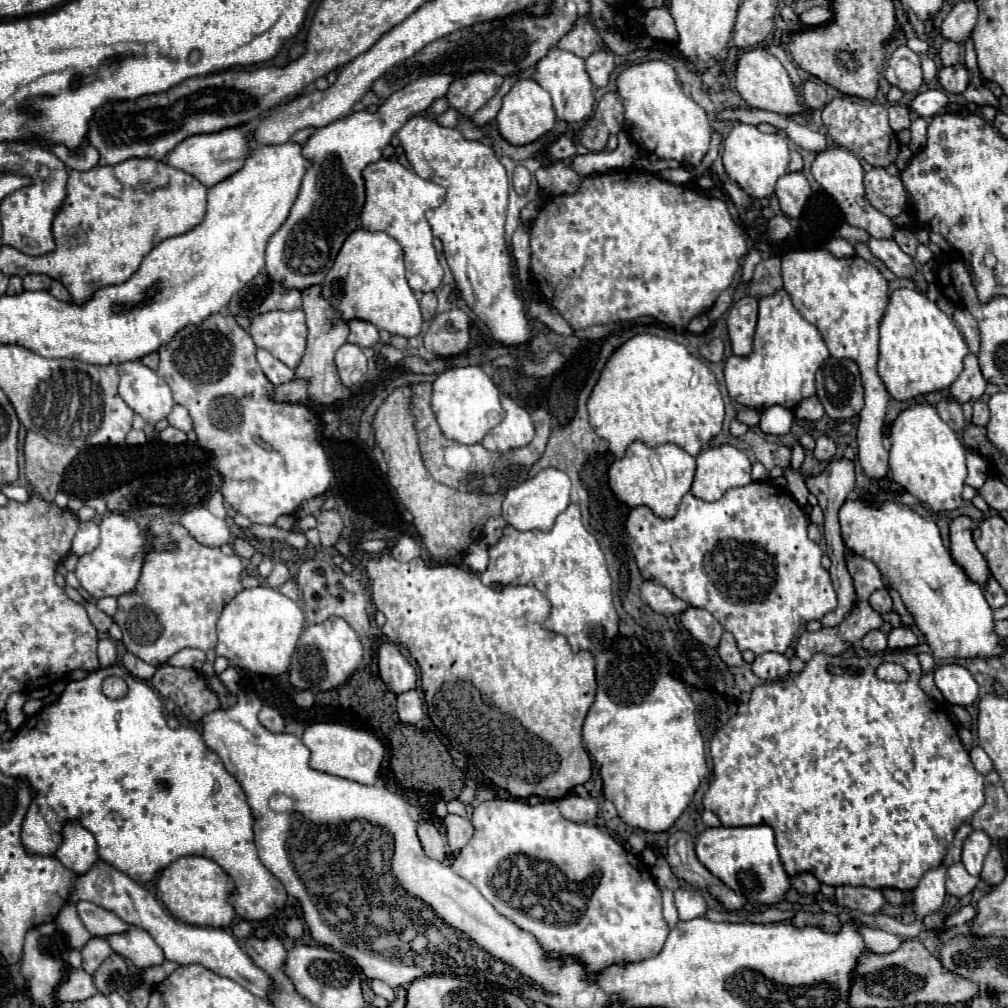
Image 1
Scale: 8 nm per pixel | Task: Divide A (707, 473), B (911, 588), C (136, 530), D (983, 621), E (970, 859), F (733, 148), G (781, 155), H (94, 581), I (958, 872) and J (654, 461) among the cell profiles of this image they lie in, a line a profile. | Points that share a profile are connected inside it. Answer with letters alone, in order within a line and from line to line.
A
B D
C H
E
F G
I
J

